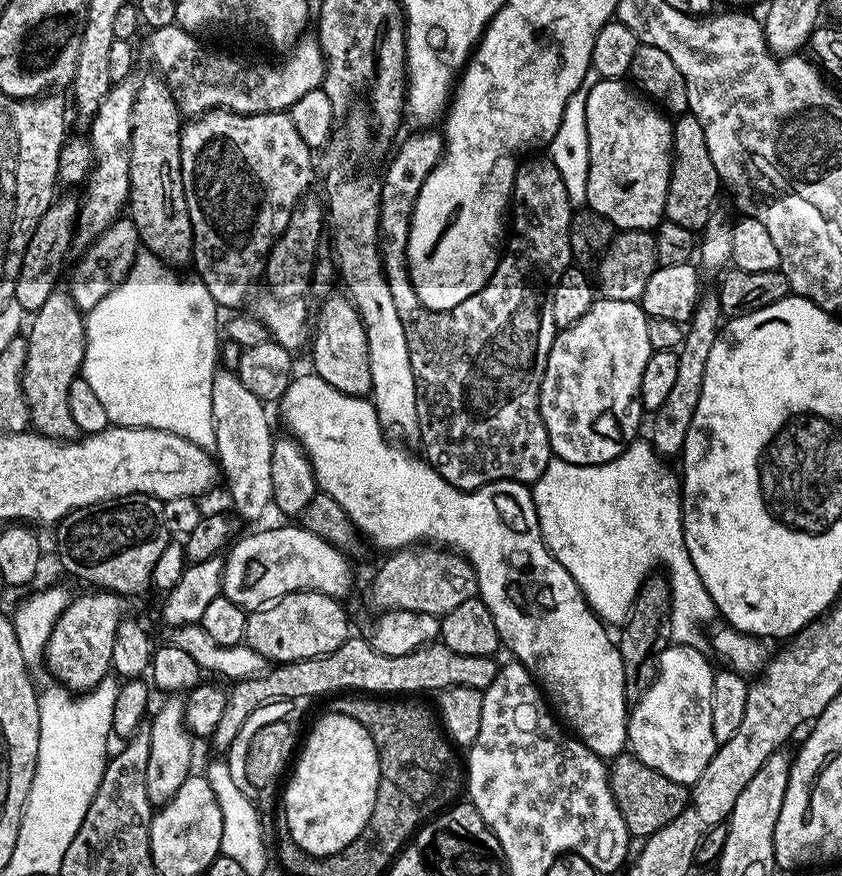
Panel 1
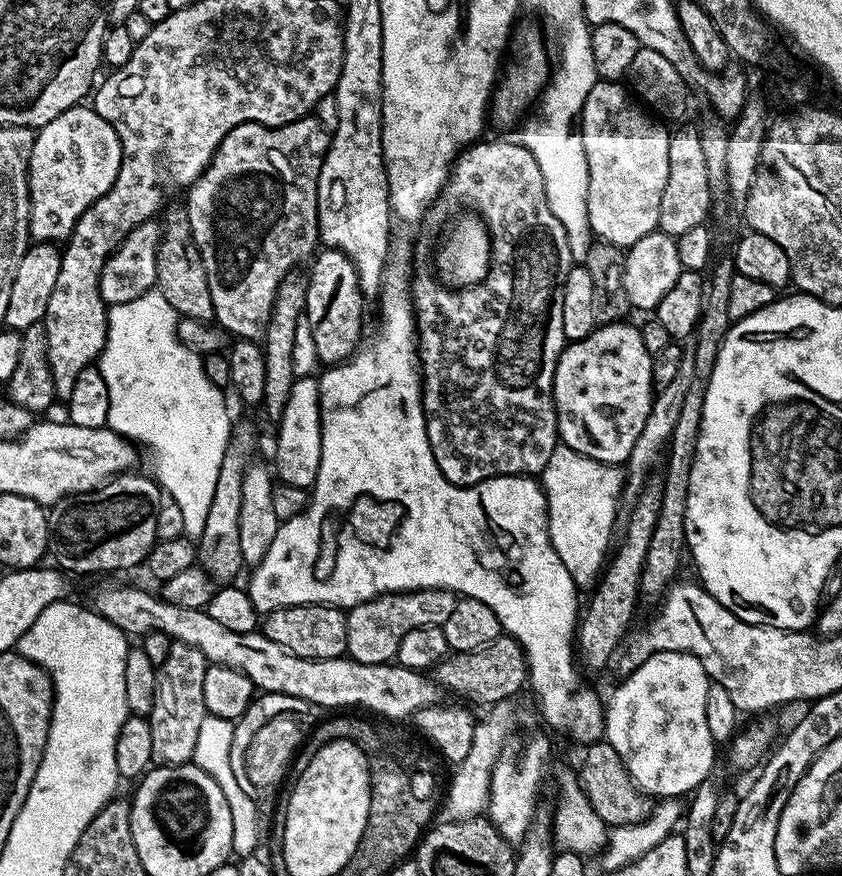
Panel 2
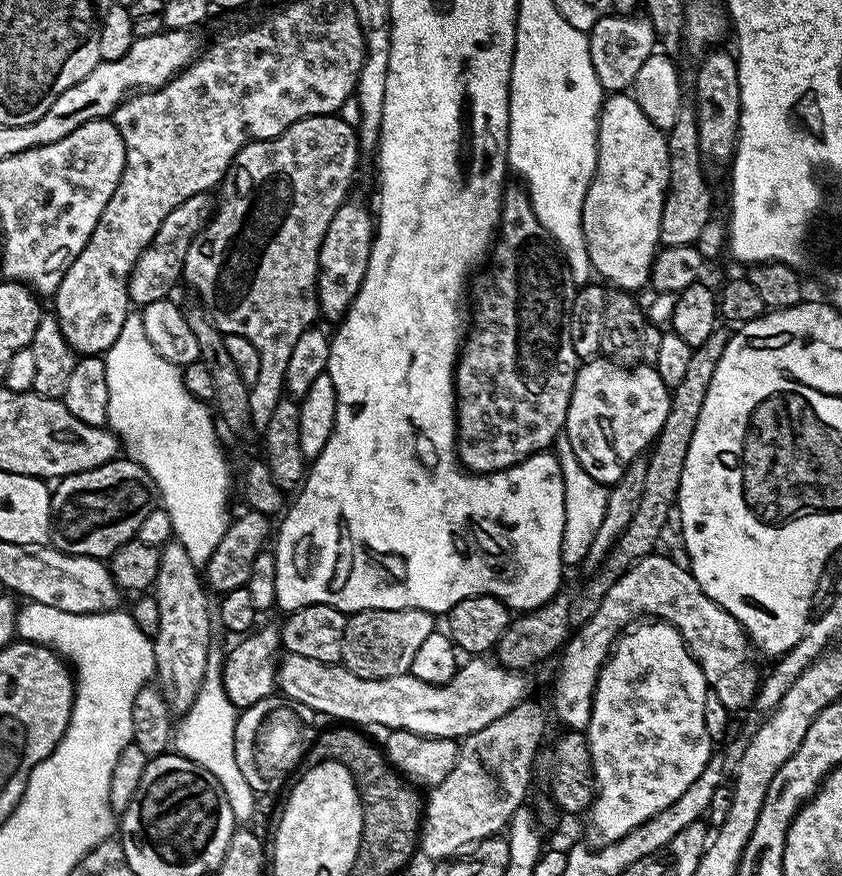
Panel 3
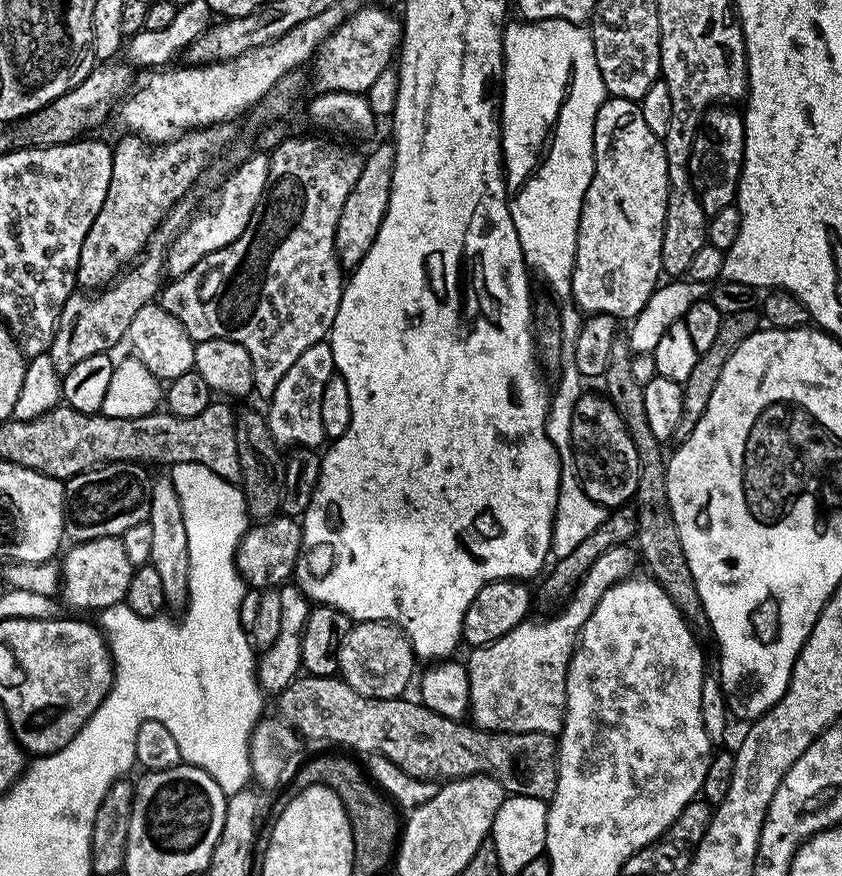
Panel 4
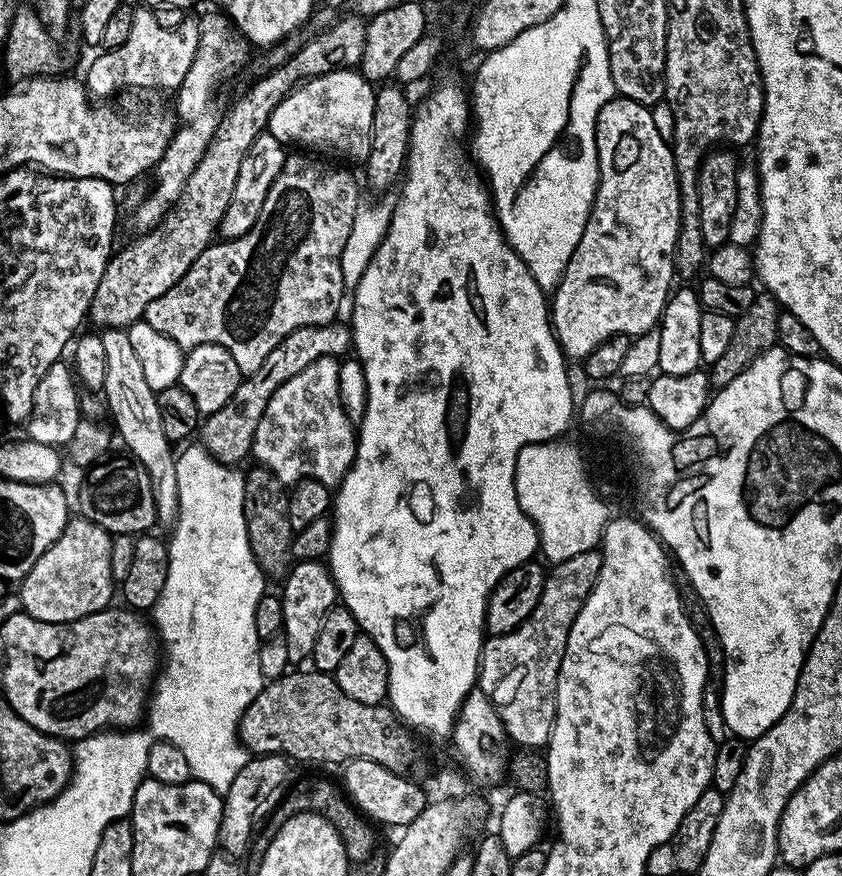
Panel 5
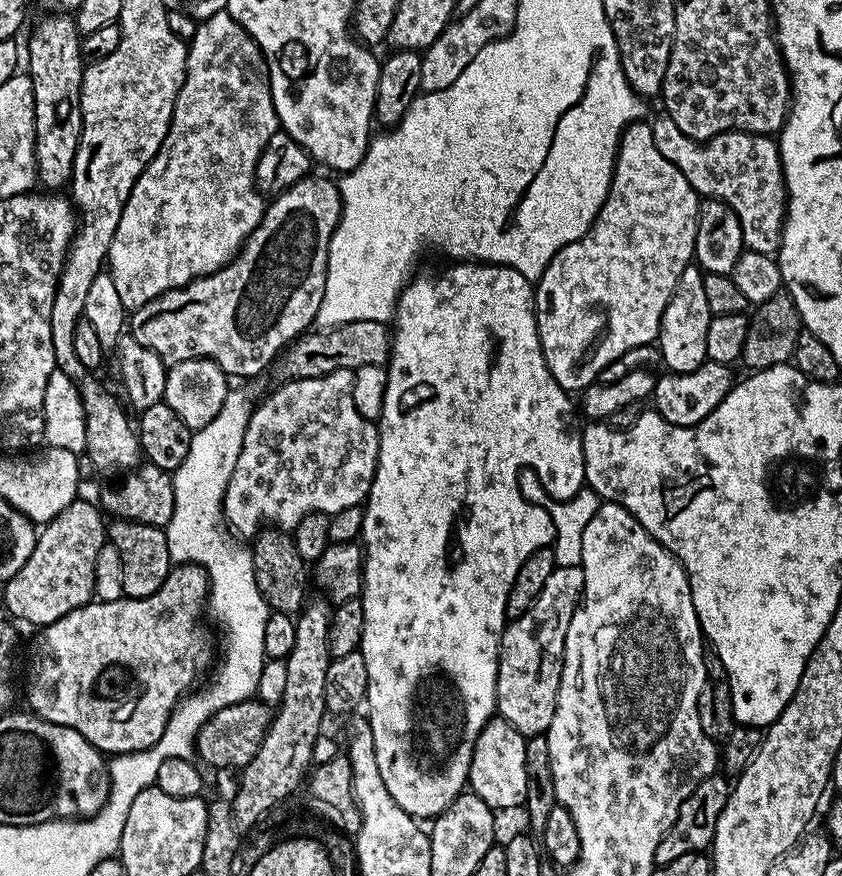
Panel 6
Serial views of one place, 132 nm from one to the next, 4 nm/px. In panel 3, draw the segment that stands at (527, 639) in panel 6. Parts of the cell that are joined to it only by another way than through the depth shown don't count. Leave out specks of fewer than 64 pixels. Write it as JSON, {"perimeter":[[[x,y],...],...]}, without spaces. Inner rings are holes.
{"perimeter":[[[660,555],[647,556],[630,566],[626,574],[622,574],[618,582],[606,590],[606,598],[602,598],[598,610],[594,610],[592,617],[572,632],[559,653],[560,673],[552,688],[552,708],[565,724],[565,729],[587,729],[596,679],[608,661],[613,644],[629,625],[644,617],[655,618],[678,630],[706,678],[708,691],[718,694],[722,706],[726,706],[729,713],[736,714],[736,711],[739,713],[747,709],[756,697],[758,672],[756,676],[756,668],[748,657],[750,641],[744,627],[704,593],[683,563],[675,564],[670,557]],[[284,654],[279,657],[278,667],[276,670],[276,682],[279,691],[283,693],[287,699],[294,702],[302,702],[304,708],[314,710],[321,717],[333,716],[333,721],[347,722],[352,726],[365,726],[364,724],[381,724],[384,730],[393,728],[401,728],[402,730],[410,730],[419,736],[437,736],[438,738],[446,738],[447,740],[459,741],[461,738],[474,734],[478,730],[482,730],[482,726],[490,726],[490,722],[494,722],[498,718],[502,718],[502,714],[506,714],[510,710],[514,710],[514,706],[525,703],[528,692],[527,675],[524,672],[514,672],[511,668],[504,668],[502,665],[492,658],[468,658],[468,660],[459,665],[454,674],[454,678],[450,678],[450,682],[445,684],[431,684],[430,682],[422,682],[422,678],[414,678],[412,675],[395,676],[394,678],[382,678],[381,680],[371,680],[370,678],[362,678],[358,674],[351,672],[349,668],[345,668],[343,663],[323,664],[322,662],[314,662],[314,658],[302,658],[302,654]]]}

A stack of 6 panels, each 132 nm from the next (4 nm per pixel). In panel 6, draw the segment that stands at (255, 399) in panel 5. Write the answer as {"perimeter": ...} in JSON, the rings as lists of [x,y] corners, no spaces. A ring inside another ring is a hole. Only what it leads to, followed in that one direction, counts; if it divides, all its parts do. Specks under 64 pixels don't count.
{"perimeter":[[[359,320],[337,324],[334,328],[309,330],[296,337],[277,355],[270,365],[270,373],[277,385],[287,380],[318,378],[334,370],[361,368],[362,366],[387,365],[392,352],[390,328],[383,320]]]}

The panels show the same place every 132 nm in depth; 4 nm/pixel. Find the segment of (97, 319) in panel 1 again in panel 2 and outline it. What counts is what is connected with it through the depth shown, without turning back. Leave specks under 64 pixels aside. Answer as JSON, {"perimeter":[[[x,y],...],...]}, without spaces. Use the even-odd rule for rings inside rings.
{"perimeter":[[[158,290],[142,294],[142,298],[134,298],[134,302],[111,305],[108,309],[108,337],[98,367],[110,390],[107,427],[137,445],[148,444],[156,463],[156,483],[166,493],[167,499],[178,502],[182,509],[184,536],[199,538],[206,526],[206,514],[218,482],[218,466],[222,466],[222,454],[232,436],[234,420],[228,417],[225,393],[207,377],[201,353],[190,350],[181,342],[176,333],[177,323],[174,306],[170,306]]]}

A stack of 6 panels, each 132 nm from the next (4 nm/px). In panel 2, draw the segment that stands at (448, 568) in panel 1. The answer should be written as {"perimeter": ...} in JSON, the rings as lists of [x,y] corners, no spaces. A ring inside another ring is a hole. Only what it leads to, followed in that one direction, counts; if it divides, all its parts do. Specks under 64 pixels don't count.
{"perimeter":[[[419,588],[417,592],[388,592],[385,596],[375,596],[353,608],[347,609],[346,642],[347,655],[360,664],[387,664],[395,661],[396,651],[402,646],[402,638],[410,634],[410,630],[419,628],[435,628],[443,626],[446,618],[450,618],[454,611],[458,596],[455,592],[448,592],[445,588]]]}

